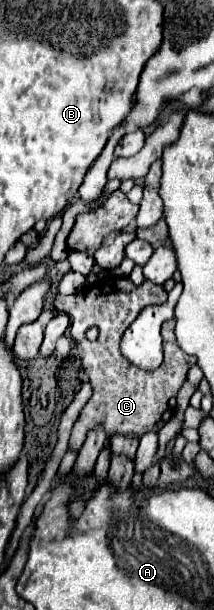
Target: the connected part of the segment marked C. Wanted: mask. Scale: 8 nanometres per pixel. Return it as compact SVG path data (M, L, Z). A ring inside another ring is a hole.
M125 276L103 278L69 296L57 294L55 308L71 318L71 336L83 346L83 370L87 372L93 386L93 398L83 408L71 432L69 450L79 452L87 432L99 426L105 428L107 436L113 434L141 436L145 432L159 432L163 424L171 420L177 404L177 392L185 382L187 370L197 362L195 356L181 352L181 346L175 340L175 320L167 320L163 324L165 360L157 370L141 370L131 362L127 362L125 358L121 358L119 352L121 334L137 318L137 312L147 304L163 304L165 300L167 290L163 286L153 284L149 280L143 280L141 286L135 286ZM89 326L99 328L99 338L95 342L89 342L85 338L85 330Z

